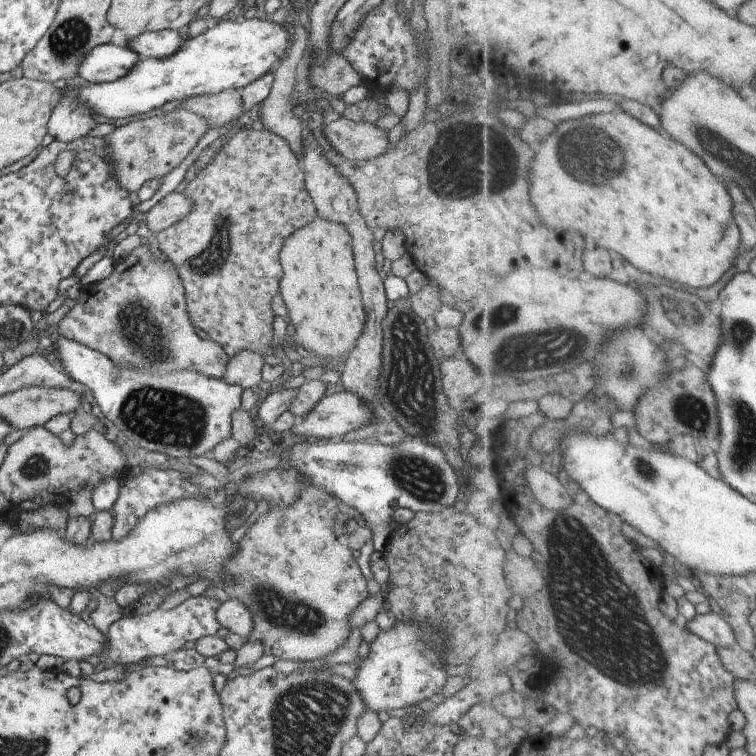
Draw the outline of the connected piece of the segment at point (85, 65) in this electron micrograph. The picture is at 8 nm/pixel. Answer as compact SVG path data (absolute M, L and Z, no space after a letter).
M99 45L82 58L77 78L81 77L90 84L108 83L125 76L138 60L138 54L127 45Z

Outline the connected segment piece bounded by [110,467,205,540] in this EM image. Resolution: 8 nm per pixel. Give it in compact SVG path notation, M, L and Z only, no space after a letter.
M157 467L147 468L147 480L141 480L141 482L135 482L135 479L129 478L118 488L118 496L112 505L110 512L113 512L113 526L111 526L111 536L113 540L121 540L125 538L135 526L137 522L153 508L161 506L161 504L171 504L175 500L185 500L185 498L197 498L197 496L203 496L205 492L201 492L197 488L197 484L194 484L189 480L189 475L185 480L179 478L179 471L175 469L160 469Z

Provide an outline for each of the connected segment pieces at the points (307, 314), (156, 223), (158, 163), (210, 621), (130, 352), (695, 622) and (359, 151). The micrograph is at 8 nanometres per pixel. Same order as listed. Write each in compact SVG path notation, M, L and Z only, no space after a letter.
M315 214L307 224L291 231L282 240L277 258L283 270L278 292L287 308L286 320L295 328L295 335L291 336L294 347L299 344L311 355L317 353L327 356L329 362L333 363L343 352L348 355L363 326L364 308L360 299L355 255L352 253L352 238L347 229L337 221L328 221Z
M184 193L166 194L153 207L144 214L144 223L148 228L148 234L157 234L173 223L181 220L195 204Z
M175 107L165 114L141 116L129 120L109 133L104 149L114 166L114 177L129 192L137 192L144 182L163 177L177 168L185 156L197 146L199 138L208 129L208 122L202 117L181 107Z
M199 596L197 599L187 600L178 606L173 606L169 610L157 607L145 614L132 617L122 616L108 627L107 659L113 665L133 663L147 656L166 656L180 649L187 640L196 641L204 636L222 638L227 632L215 620L214 612L218 606L218 601Z
M148 244L139 245L127 256L114 261L113 270L107 278L81 284L77 298L68 302L56 322L61 335L105 355L117 367L133 370L143 368L145 372L159 375L173 371L195 371L206 377L221 379L229 357L221 346L197 335L199 330L194 331L187 320L183 296L181 279L172 265L166 259L164 262L153 260Z
M719 612L695 615L689 622L684 623L687 630L716 647L731 647L738 642L733 627Z
M339 117L323 128L326 139L347 161L364 161L385 152L389 145L385 130L375 123L353 122Z

